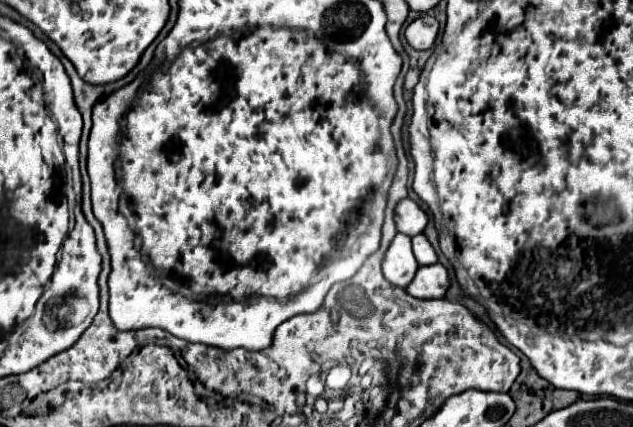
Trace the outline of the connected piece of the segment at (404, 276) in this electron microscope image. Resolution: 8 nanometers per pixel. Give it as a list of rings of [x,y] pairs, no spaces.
[[[397,233],[383,257],[383,277],[397,285],[397,287],[407,287],[417,271],[417,261],[411,251],[411,237]]]

